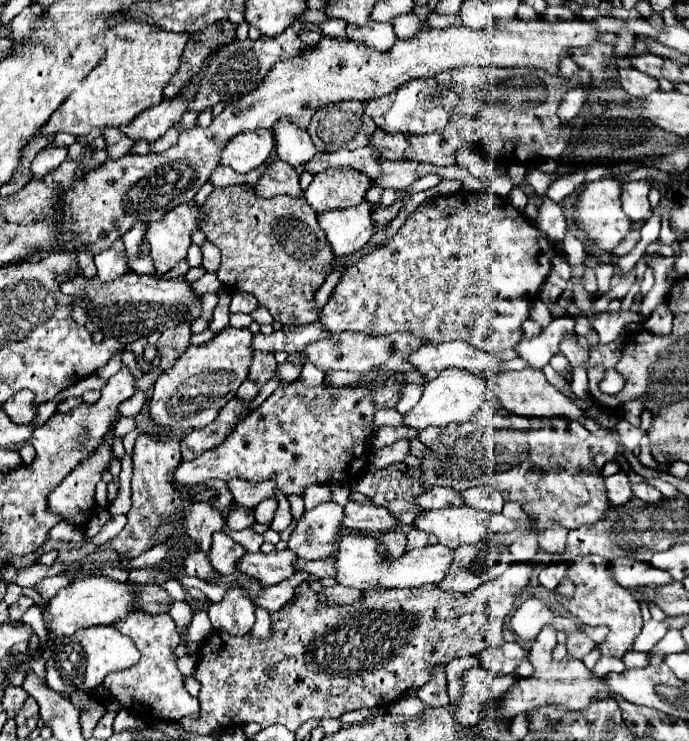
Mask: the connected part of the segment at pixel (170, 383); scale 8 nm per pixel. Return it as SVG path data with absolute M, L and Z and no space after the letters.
M236 327L222 329L208 343L190 345L186 353L178 357L174 367L154 383L150 399L150 415L154 423L182 431L212 423L218 411L236 395L242 381L248 377L252 353L252 333Z

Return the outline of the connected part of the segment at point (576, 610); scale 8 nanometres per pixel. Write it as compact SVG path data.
M574 563L570 565L570 571L566 577L570 577L576 583L576 595L570 601L564 599L560 593L556 593L556 597L564 603L570 615L576 617L580 623L586 623L592 627L606 625L610 629L606 641L600 645L602 655L622 657L626 651L630 651L634 637L642 629L642 617L640 617L636 597L626 587L616 583L612 575L612 567L608 567L606 563Z

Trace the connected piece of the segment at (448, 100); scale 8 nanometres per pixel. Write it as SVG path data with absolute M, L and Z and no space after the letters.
M418 77L402 87L394 89L392 93L372 99L366 103L366 113L376 121L376 125L388 133L410 133L410 135L424 135L424 133L436 133L442 131L450 117L452 111L458 107L460 97L448 89L440 87L436 77Z

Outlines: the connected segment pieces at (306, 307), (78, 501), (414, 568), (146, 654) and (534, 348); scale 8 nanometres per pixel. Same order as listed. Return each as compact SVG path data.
M230 185L216 187L204 207L208 219L200 229L222 251L218 279L226 287L252 293L272 313L274 321L282 325L318 321L312 299L324 283L334 257L316 221L316 211L306 199L292 199L288 195L264 199L250 185Z
M108 435L102 437L102 443L98 445L98 449L92 453L92 457L84 459L72 473L68 473L68 477L48 495L48 511L54 515L60 515L62 521L66 521L72 527L82 527L90 515L94 513L94 489L96 485L102 481L102 475L110 469L110 461L114 459L114 451L108 443Z
M342 535L338 541L338 551L336 551L336 581L354 587L360 591L370 591L370 589L406 589L406 587L420 587L426 583L440 583L454 561L454 549L446 545L432 545L432 547L422 547L414 551L406 551L398 561L386 563L384 561L384 551L378 545L378 539L372 535Z
M140 611L140 613L132 613L128 621L118 621L114 627L120 633L128 635L142 653L136 665L120 673L112 673L104 679L102 685L114 695L114 699L122 707L130 709L132 713L140 715L146 721L180 721L184 717L198 717L200 705L196 697L192 697L184 689L184 677L176 667L178 657L174 649L182 643L182 639L176 633L174 619L166 613L150 615L146 611Z
M556 317L548 327L542 329L538 337L520 341L516 349L520 357L530 363L530 367L542 369L550 357L558 353L558 345L564 337L576 337L576 317Z

